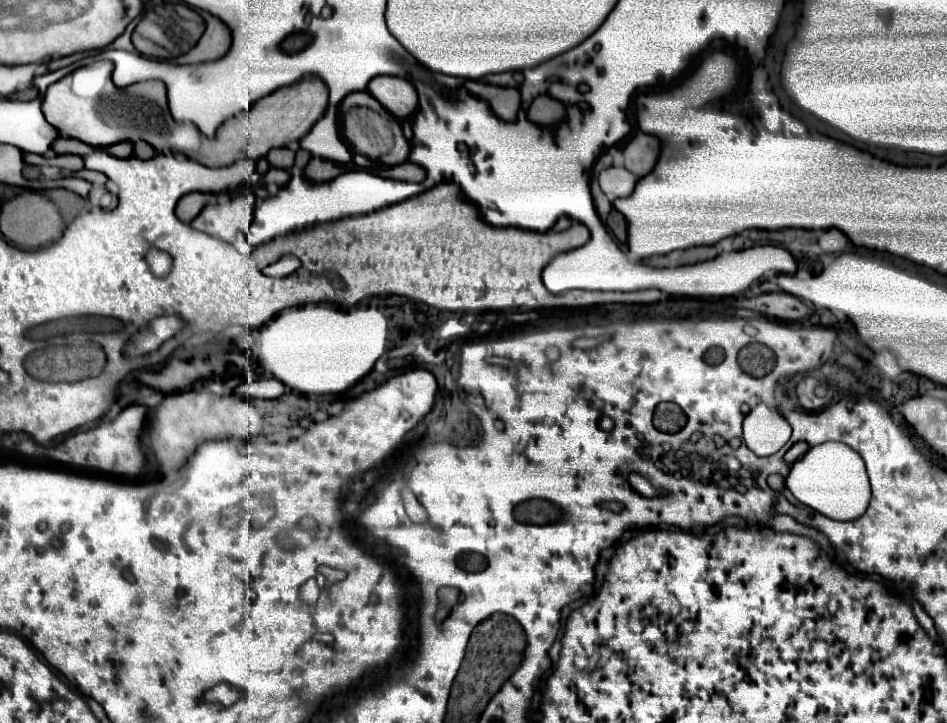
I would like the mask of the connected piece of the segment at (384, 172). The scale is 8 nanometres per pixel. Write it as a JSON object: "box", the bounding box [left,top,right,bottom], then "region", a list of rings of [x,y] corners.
{"box":[379,161,425,183],"region":[[[407,161],[405,165],[397,165],[397,167],[379,167],[379,175],[381,177],[389,177],[389,179],[397,179],[397,181],[415,181],[421,183],[425,179],[425,169],[421,169],[419,165]]]}

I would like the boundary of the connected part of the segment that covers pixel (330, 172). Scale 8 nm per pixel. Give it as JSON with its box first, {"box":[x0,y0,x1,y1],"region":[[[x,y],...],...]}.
{"box":[305,157,345,183],"region":[[[313,157],[309,161],[309,165],[305,167],[305,177],[313,183],[327,183],[331,179],[335,179],[337,175],[341,175],[345,171],[343,165],[335,165],[333,161],[321,159],[321,157]]]}

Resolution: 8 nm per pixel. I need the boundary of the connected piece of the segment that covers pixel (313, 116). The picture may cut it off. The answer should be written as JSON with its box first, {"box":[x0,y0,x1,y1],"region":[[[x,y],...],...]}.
{"box":[197,77,329,167],"region":[[[307,77],[291,87],[277,89],[275,93],[257,101],[247,113],[239,113],[233,119],[225,121],[217,129],[217,135],[213,139],[203,139],[203,145],[199,149],[201,159],[197,159],[197,161],[201,161],[203,165],[209,165],[209,167],[211,165],[225,167],[243,157],[261,159],[273,147],[285,147],[289,143],[299,141],[313,127],[313,123],[323,117],[323,113],[327,109],[327,101],[329,101],[327,87],[317,77]]]}

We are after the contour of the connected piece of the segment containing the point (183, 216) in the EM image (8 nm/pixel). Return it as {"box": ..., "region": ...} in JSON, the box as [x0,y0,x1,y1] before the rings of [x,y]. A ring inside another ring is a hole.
{"box":[177,193,209,223],"region":[[[187,193],[187,195],[183,195],[177,203],[177,217],[185,223],[193,221],[201,213],[201,209],[207,205],[207,201],[209,199],[207,199],[205,193]]]}

